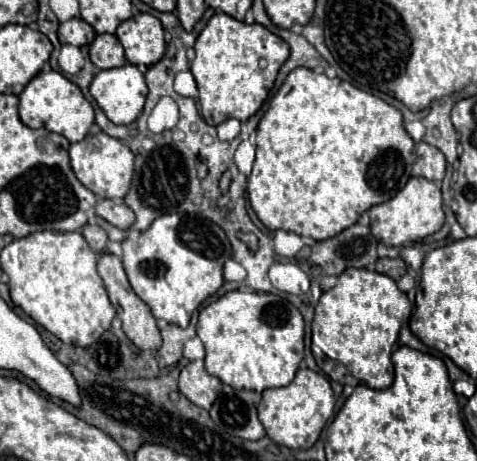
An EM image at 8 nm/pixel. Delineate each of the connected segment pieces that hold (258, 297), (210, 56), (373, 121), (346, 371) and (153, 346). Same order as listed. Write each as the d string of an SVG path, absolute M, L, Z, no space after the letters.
M231 291L199 311L197 337L205 345L205 369L233 389L265 391L293 381L303 359L305 325L299 309L273 293Z
M215 13L195 41L195 59L191 73L199 89L201 117L207 125L219 125L227 119L247 121L267 99L277 71L289 57L289 45L267 31L263 25L247 25L225 13Z
M297 67L289 73L289 77L285 79L285 83L279 87L279 91L273 95L273 99L269 101L269 109L265 111L263 119L259 121L257 127L257 159L253 165L253 171L247 178L247 196L255 215L259 217L259 221L271 229L283 229L283 231L291 231L297 233L301 237L309 237L315 241L325 241L331 239L335 235L339 235L343 229L355 225L361 217L361 213L369 211L373 205L385 203L391 197L395 197L399 193L399 189L403 189L403 185L409 181L411 177L411 167L415 163L415 143L409 137L409 133L403 127L403 115L399 109L395 109L393 105L385 103L383 99L375 97L370 91L356 87L352 83L335 77L329 79L325 73L315 73L311 69L305 67Z
M345 269L337 285L329 291L325 291L315 307L315 319L313 319L313 343L311 351L317 361L317 365L329 375L333 381L341 385L367 385L371 389L387 389L393 383L393 363L391 363L391 351L393 345L397 343L401 321L397 317L403 317L405 311L409 309L411 315L411 301L403 291L397 289L397 283L377 271L367 271L367 269Z
M103 253L103 255L99 255L97 269L99 269L99 275L101 275L103 283L105 283L105 289L107 289L107 293L109 293L109 299L111 299L113 307L117 309L119 319L123 321L123 331L125 331L125 335L129 337L129 341L131 341L135 347L139 347L141 351L157 351L157 349L161 347L161 343L163 343L161 333L159 333L159 327L157 327L157 321L155 321L155 317L153 317L149 305L143 303L143 301L133 293L133 289L131 289L131 285L129 285L129 281L127 281L125 269L123 269L123 265L121 265L121 259L115 257L115 255L111 255L111 253Z

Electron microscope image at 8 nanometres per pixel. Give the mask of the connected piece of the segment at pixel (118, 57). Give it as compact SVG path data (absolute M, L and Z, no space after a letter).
M107 33L95 37L89 49L89 57L97 69L117 69L127 63L123 55L123 47L119 45L119 39Z

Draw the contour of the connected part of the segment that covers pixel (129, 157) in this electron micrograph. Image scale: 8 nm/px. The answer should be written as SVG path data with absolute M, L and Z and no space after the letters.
M105 133L87 135L83 141L73 143L69 147L69 159L75 177L99 199L123 199L125 193L129 191L129 183L133 175L133 153L123 141L109 137Z

